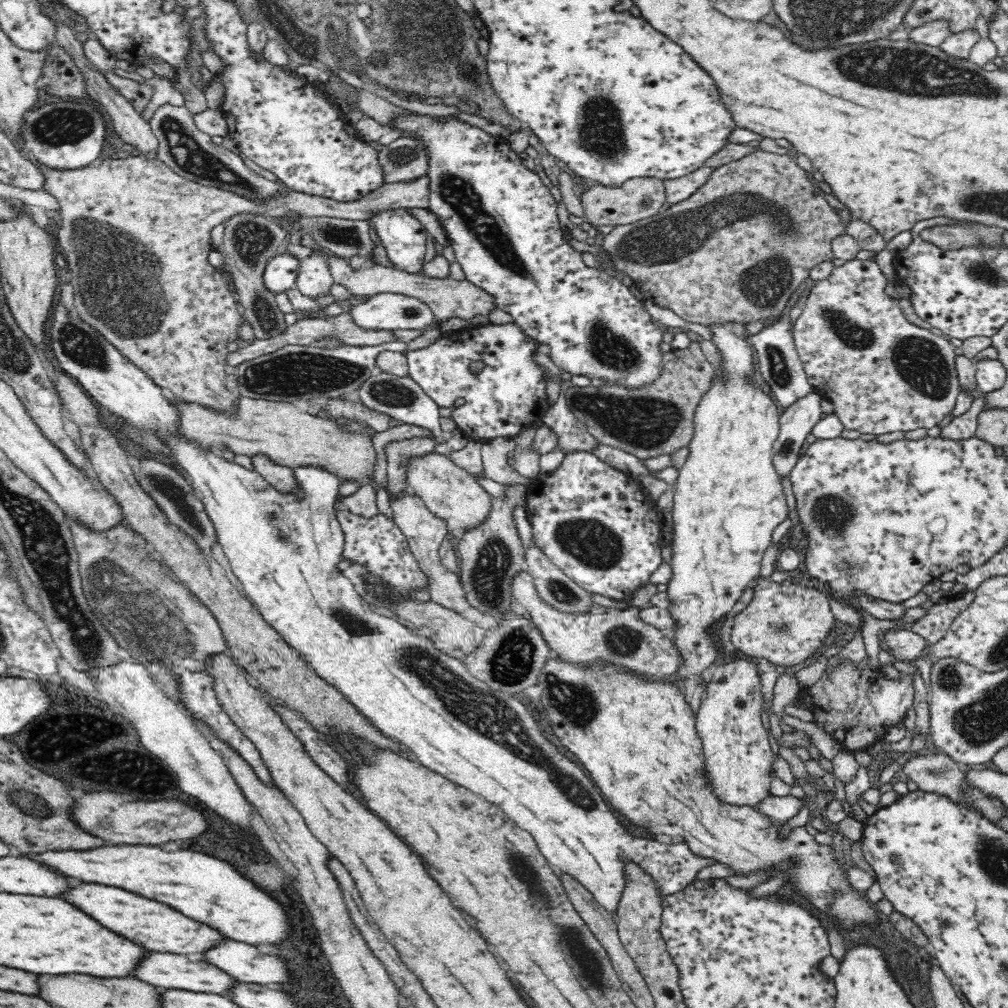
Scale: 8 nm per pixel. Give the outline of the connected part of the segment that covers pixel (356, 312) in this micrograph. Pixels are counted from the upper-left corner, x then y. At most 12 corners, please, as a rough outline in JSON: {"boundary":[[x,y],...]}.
{"boundary":[[382,292],[349,313],[360,328],[420,330],[432,309]]}

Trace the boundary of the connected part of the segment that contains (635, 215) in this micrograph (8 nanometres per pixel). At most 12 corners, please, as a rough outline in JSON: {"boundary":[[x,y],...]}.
{"boundary":[[654,177],[600,183],[580,196],[594,227],[632,224],[662,211]]}

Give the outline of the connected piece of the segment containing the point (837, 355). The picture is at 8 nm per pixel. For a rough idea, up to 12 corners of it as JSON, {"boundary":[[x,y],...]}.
{"boundary":[[874,259],[816,281],[793,337],[844,429],[935,428],[955,347]]}

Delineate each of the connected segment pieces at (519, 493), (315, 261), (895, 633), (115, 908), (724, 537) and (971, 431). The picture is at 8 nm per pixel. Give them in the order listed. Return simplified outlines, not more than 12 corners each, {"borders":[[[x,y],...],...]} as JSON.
{"borders":[[[503,484],[464,530],[461,585],[472,608],[500,620],[525,568],[514,509],[527,485]],[[326,257],[299,263],[295,288],[312,299],[327,297],[334,284]],[[906,627],[883,635],[895,661],[916,667],[928,646]],[[122,888],[64,894],[152,952],[204,954],[226,940],[170,906]],[[748,322],[706,324],[720,366],[673,498],[678,678],[790,515],[780,413]],[[978,394],[965,413],[954,417],[940,437],[953,441],[974,437],[985,409]]]}

